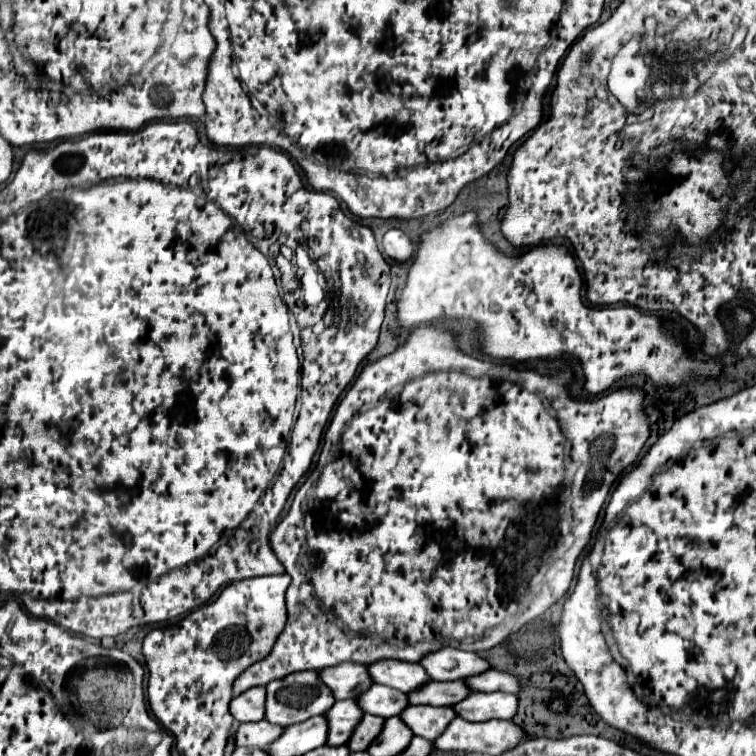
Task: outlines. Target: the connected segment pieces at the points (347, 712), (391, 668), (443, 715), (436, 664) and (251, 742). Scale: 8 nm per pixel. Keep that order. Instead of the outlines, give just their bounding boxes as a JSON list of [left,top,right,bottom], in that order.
[[324,699,362,747],[368,659,430,693],[400,705,456,741],[418,647,488,681],[232,719,282,749]]

